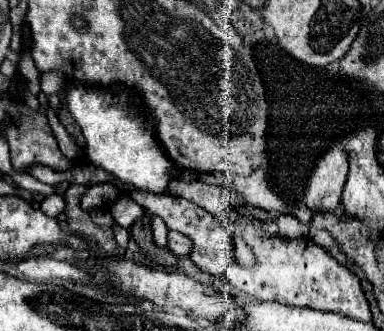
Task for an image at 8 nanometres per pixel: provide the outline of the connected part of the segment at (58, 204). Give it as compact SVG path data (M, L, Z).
M51 194L51 196L47 196L47 198L41 202L41 210L43 210L47 216L55 218L55 216L59 216L59 214L65 210L65 198L63 198L61 194Z

